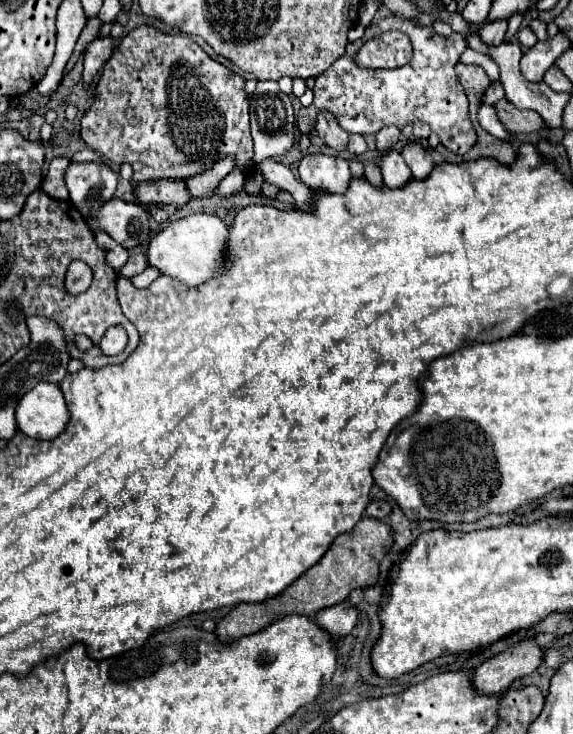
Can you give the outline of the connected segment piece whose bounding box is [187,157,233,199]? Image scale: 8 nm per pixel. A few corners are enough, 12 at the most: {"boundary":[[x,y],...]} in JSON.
{"boundary":[[233,159],[187,179],[187,193],[199,199],[217,189],[233,169]]}

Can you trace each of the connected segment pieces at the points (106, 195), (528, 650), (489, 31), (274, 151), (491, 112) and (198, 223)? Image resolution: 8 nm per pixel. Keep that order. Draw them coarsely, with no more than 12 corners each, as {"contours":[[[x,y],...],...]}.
{"contours":[[[71,163],[65,185],[75,209],[91,215],[109,201],[109,165]],[[533,639],[509,647],[473,671],[473,689],[505,691],[539,667]],[[507,19],[489,21],[479,31],[487,45],[503,43]],[[275,81],[251,101],[253,165],[297,143],[291,101]],[[491,105],[477,111],[479,125],[497,139],[509,139],[509,131],[497,119]],[[209,213],[169,223],[149,267],[199,285],[223,263],[227,225]]]}

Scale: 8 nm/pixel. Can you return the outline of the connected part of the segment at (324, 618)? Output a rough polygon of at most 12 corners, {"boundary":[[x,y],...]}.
{"boundary":[[349,599],[319,611],[315,621],[333,637],[357,625],[359,609]]}

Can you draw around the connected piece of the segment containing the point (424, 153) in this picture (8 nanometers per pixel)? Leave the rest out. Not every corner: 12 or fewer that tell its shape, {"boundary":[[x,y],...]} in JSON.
{"boundary":[[407,143],[401,155],[415,179],[425,179],[435,167],[431,151]]}

